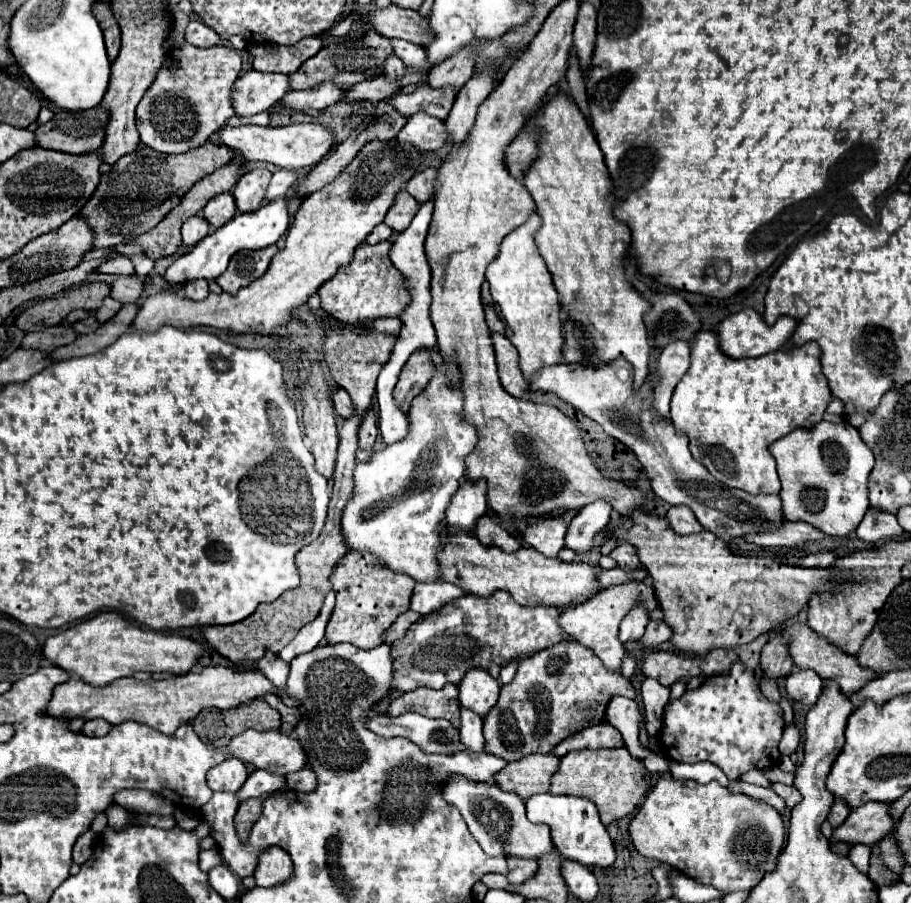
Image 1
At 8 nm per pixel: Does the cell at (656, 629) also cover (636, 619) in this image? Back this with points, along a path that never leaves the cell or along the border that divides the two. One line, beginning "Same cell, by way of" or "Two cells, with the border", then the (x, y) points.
Two cells, with the border (640, 641), (640, 639), (643, 637), (643, 634), (645, 633), (647, 624), (650, 621)

